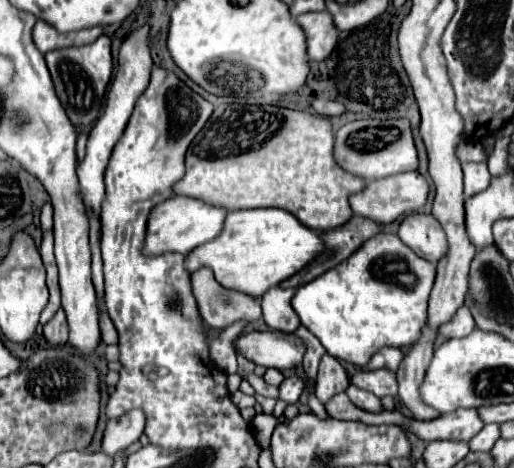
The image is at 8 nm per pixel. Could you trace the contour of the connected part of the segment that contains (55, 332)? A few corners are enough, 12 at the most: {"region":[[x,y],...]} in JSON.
{"region":[[60,309],[44,325],[44,339],[50,347],[68,341],[66,315]]}

